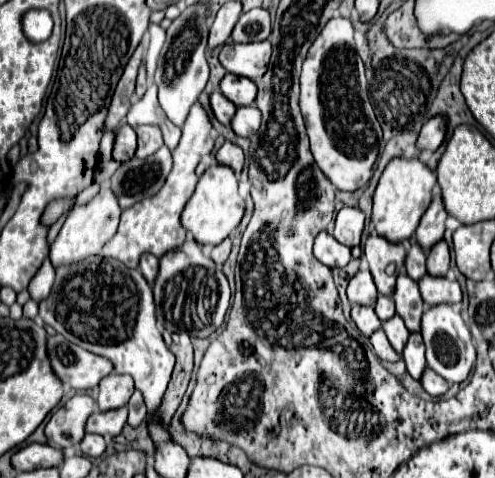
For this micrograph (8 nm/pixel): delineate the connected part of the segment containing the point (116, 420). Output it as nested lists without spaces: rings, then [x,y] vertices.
[[[127,407],[123,409],[113,409],[113,411],[97,411],[91,413],[91,417],[85,423],[85,431],[87,433],[99,433],[99,435],[109,435],[115,437],[121,433],[123,425],[127,421]]]

